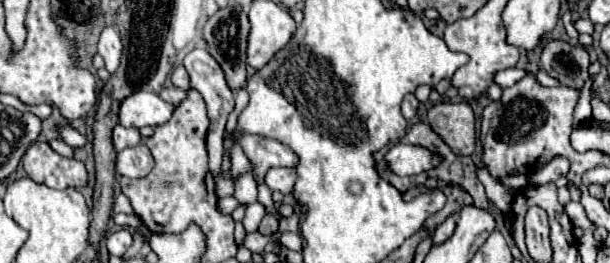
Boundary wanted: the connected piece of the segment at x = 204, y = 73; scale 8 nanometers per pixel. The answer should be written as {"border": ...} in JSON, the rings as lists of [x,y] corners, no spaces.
{"border":[[[197,47],[193,49],[185,61],[183,61],[189,77],[191,77],[191,87],[197,89],[201,93],[201,97],[207,103],[207,111],[209,111],[209,135],[207,135],[207,149],[209,149],[209,171],[213,175],[217,175],[221,171],[221,159],[223,159],[223,131],[225,131],[225,123],[229,113],[235,109],[235,97],[233,91],[229,89],[227,81],[225,81],[225,73],[221,69],[221,65],[217,65],[217,61],[211,57],[211,53],[205,47]]]}

